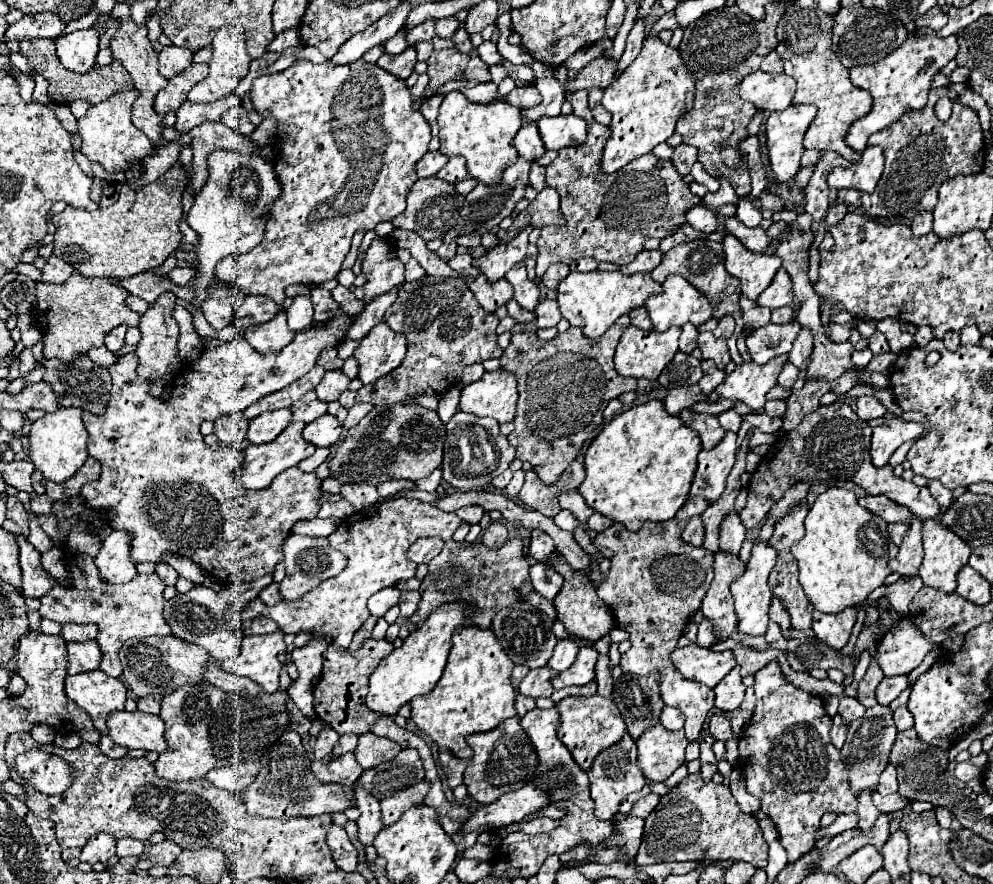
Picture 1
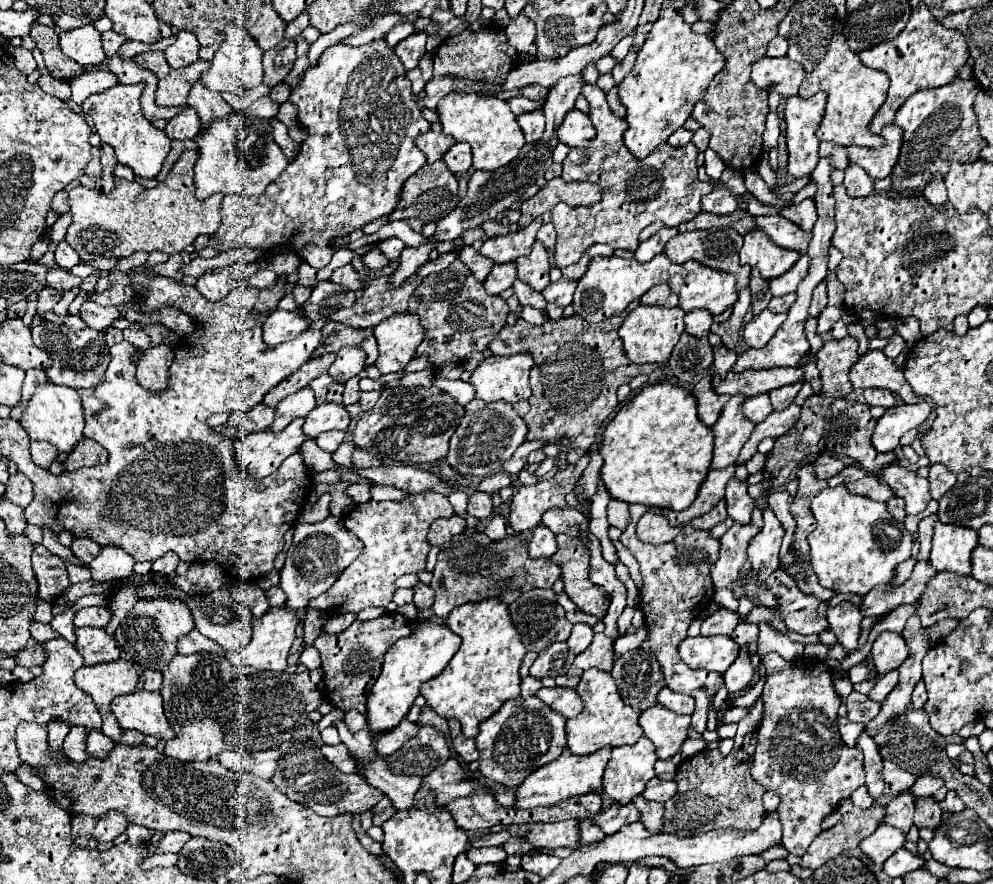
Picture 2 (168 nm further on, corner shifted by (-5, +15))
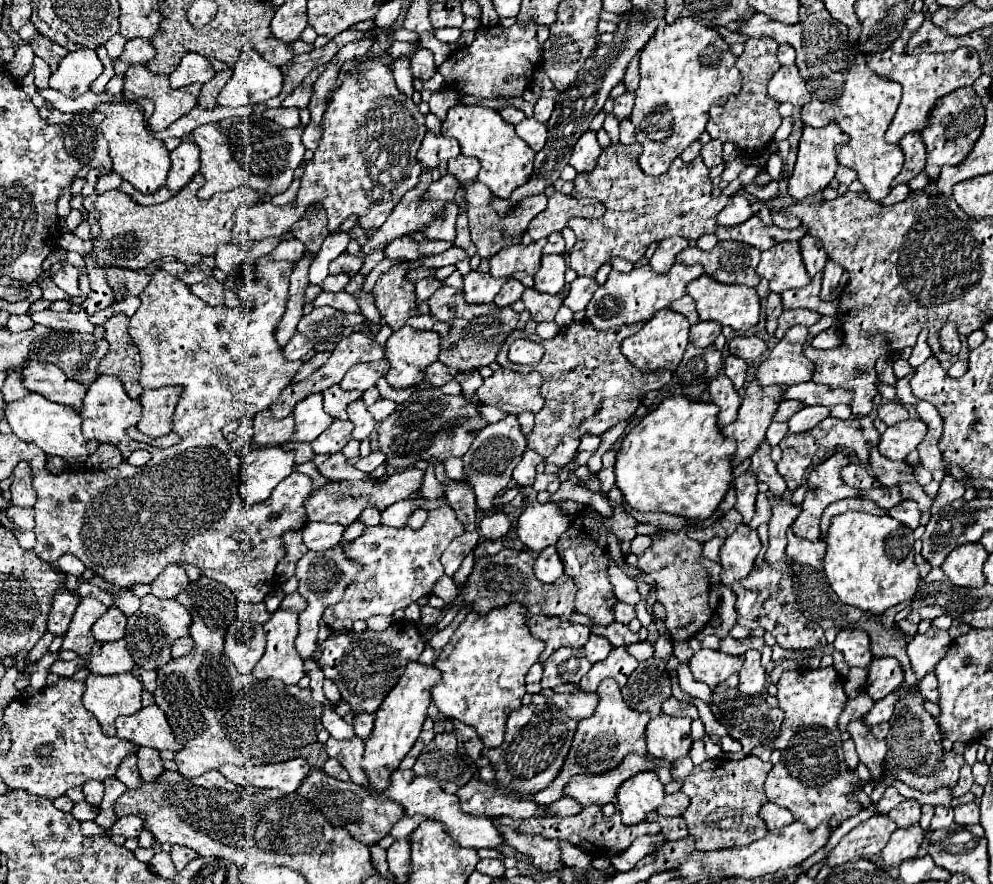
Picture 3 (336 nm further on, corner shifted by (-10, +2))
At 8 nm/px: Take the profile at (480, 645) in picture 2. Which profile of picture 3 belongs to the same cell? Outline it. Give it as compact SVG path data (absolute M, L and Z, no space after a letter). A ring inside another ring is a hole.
M508 604L502 608L494 608L486 616L470 612L434 662L442 672L442 680L432 688L432 702L446 718L474 726L482 744L488 748L496 748L502 744L506 718L512 710L522 706L522 696L526 694L524 676L544 650L544 642L532 638L532 634L528 632L524 612L526 608L522 604Z

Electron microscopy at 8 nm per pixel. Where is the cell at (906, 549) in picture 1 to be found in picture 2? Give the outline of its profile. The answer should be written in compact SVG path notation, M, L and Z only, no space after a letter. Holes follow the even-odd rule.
M891 463L889 467L883 467L875 475L883 485L891 487L891 491L895 495L905 499L907 515L921 517L927 503L931 501L929 481L927 479L919 477L915 471L911 471L911 469L903 467L903 465L897 465L897 463Z

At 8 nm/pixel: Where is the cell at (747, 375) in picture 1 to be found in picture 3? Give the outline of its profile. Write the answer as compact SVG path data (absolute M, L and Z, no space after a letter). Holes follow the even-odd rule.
M792 326L784 338L774 346L768 358L756 366L754 378L762 386L770 384L800 384L812 380L814 366L804 356L804 342L808 336L806 326Z

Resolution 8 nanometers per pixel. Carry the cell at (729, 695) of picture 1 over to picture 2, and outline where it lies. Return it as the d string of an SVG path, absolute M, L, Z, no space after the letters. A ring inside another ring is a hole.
M741 647L739 657L735 659L735 663L731 665L731 669L727 669L727 673L723 677L725 677L725 685L727 685L729 693L737 693L737 691L745 689L753 681L755 669L751 665L749 649L747 647Z

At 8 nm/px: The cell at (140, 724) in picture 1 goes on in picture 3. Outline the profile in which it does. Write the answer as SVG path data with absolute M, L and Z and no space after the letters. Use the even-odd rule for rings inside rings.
M152 704L136 714L116 718L116 736L124 738L136 746L150 746L156 750L178 752L182 746L176 742L164 712Z

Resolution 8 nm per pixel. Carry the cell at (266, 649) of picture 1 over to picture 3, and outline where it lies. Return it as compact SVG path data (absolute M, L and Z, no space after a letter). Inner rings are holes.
M278 608L264 624L264 632L268 636L266 652L256 664L254 678L276 678L284 684L298 684L304 676L304 662L294 646L298 638L298 614Z

